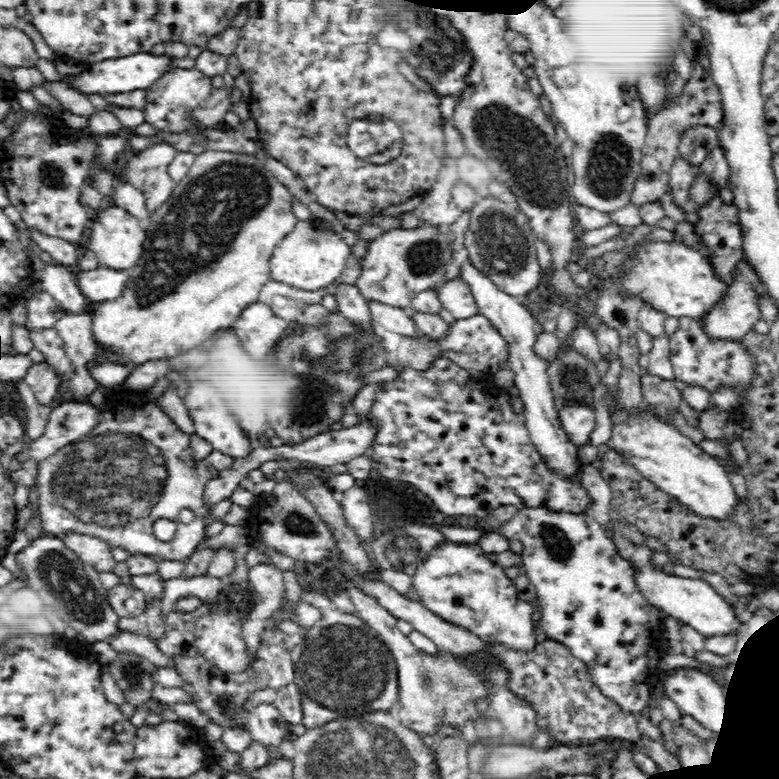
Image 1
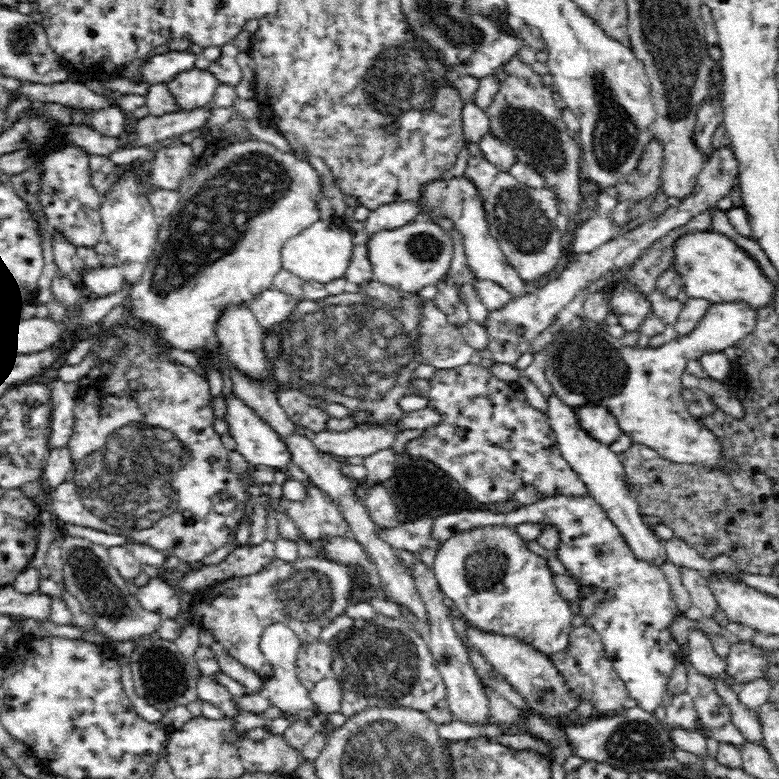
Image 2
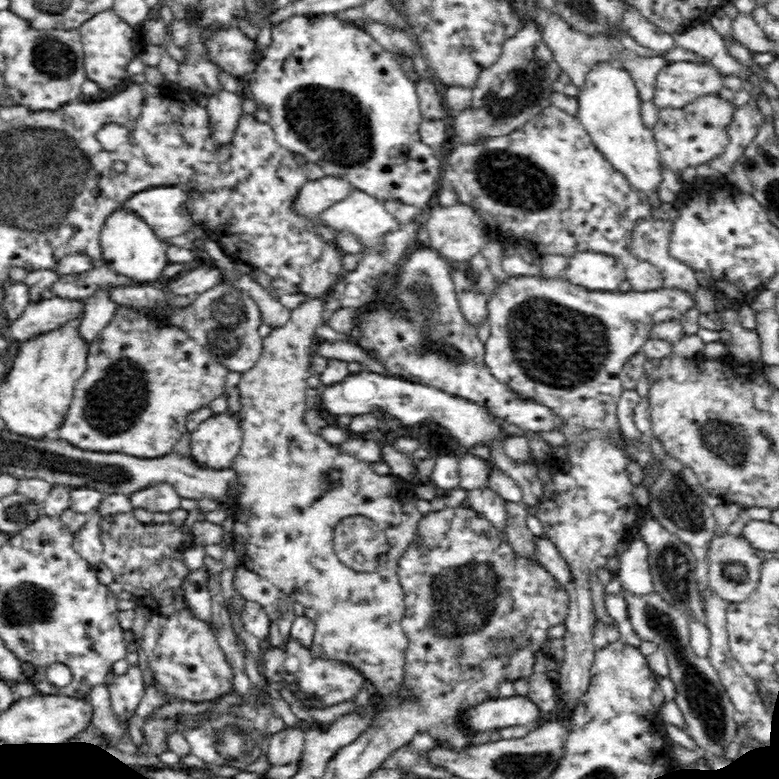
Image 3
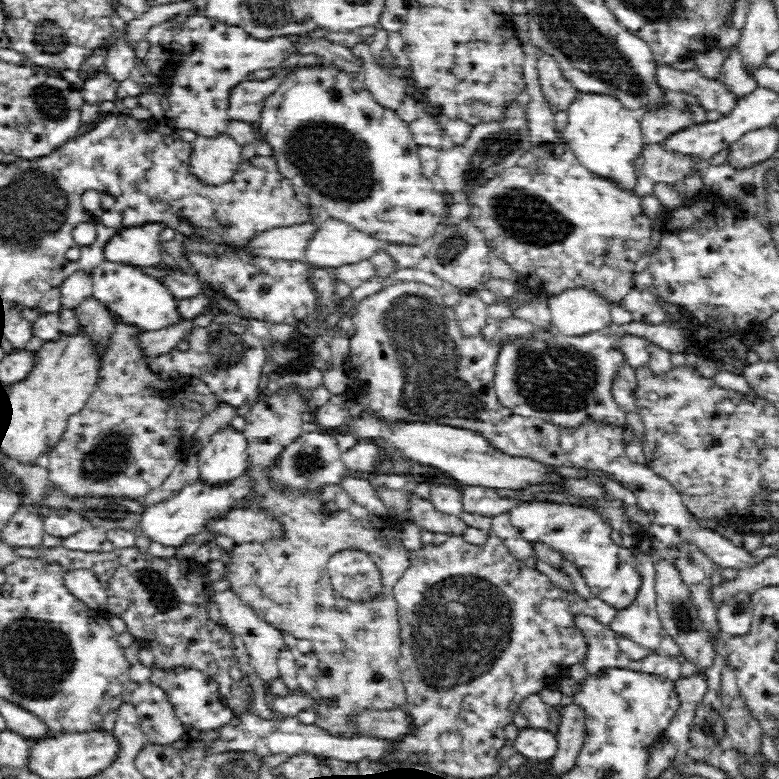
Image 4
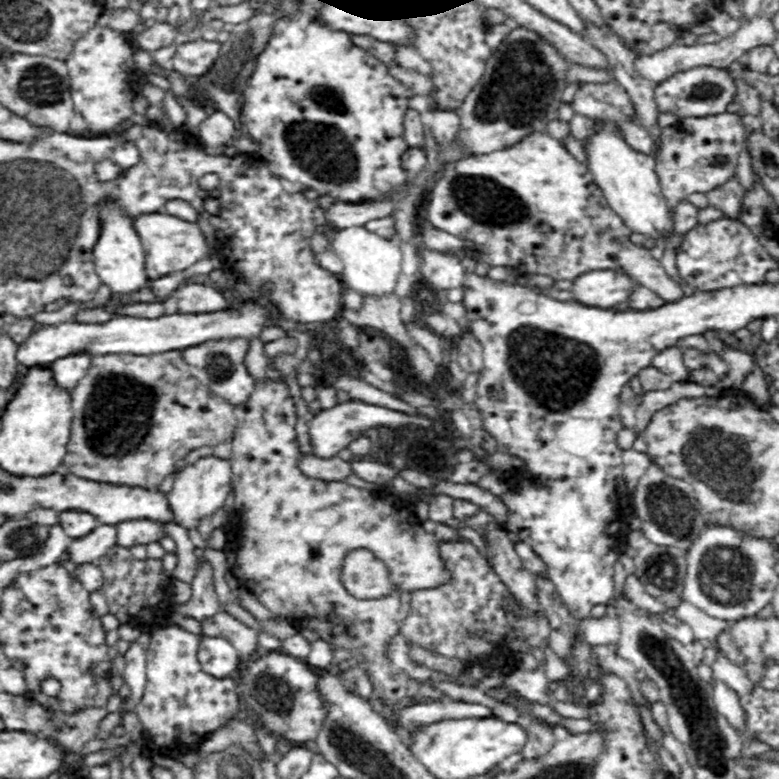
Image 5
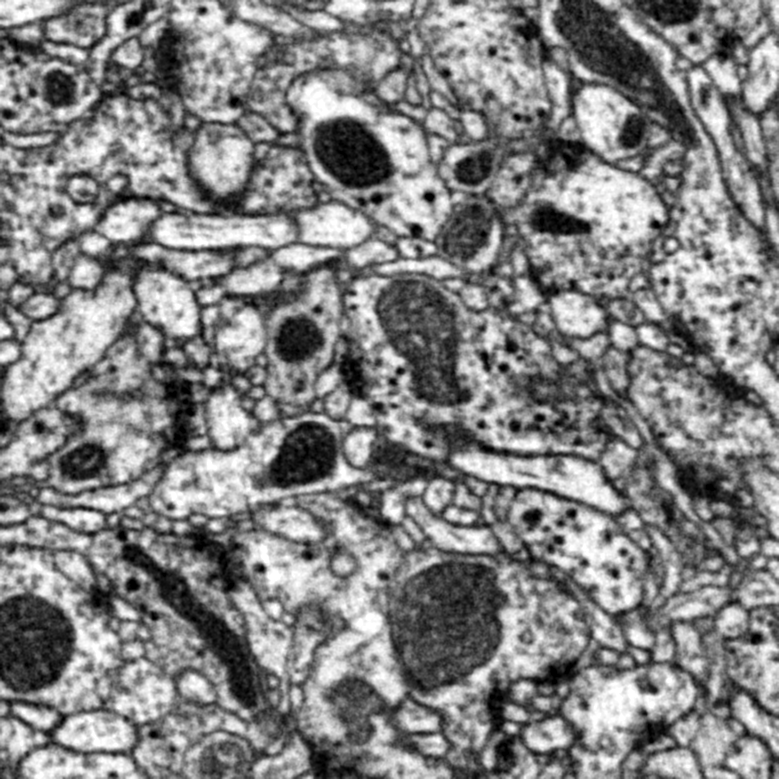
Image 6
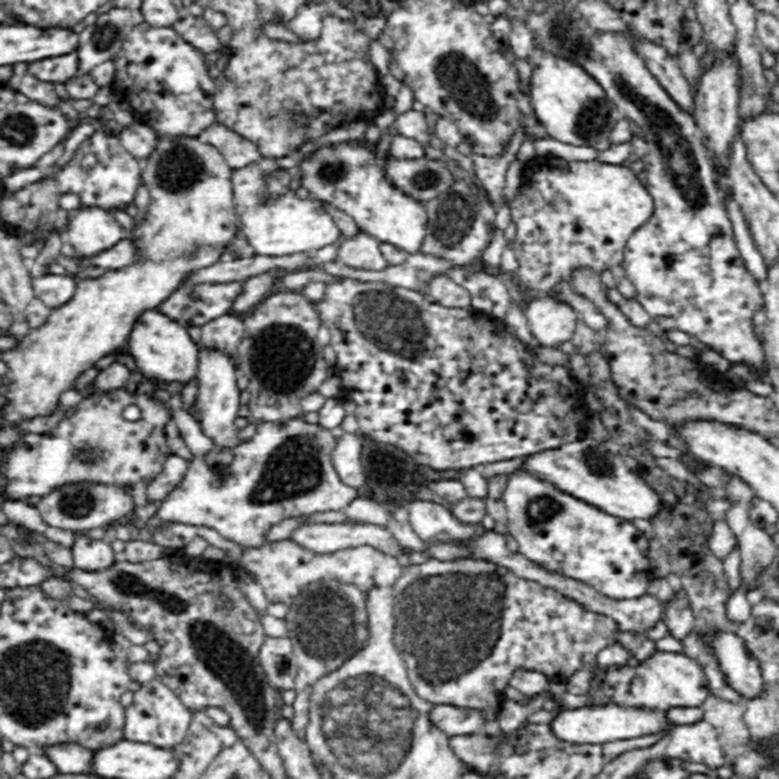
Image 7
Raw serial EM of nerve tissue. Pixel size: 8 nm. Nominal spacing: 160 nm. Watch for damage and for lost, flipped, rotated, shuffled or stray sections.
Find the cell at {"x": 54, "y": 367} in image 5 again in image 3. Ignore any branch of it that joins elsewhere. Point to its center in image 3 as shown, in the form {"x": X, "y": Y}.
{"x": 99, "y": 309}

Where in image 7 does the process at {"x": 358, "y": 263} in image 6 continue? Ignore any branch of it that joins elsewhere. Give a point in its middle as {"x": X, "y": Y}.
{"x": 363, "y": 252}

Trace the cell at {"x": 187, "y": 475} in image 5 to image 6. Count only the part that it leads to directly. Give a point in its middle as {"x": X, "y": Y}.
{"x": 228, "y": 424}

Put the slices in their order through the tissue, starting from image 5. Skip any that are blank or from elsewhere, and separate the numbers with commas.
5, 3, 4, 6, 7, 1, 2

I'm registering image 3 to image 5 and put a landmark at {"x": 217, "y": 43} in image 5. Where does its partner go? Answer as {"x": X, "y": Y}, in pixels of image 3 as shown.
{"x": 225, "y": 11}

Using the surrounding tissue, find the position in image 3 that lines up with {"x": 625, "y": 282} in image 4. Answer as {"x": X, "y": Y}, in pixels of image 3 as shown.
{"x": 630, "y": 255}

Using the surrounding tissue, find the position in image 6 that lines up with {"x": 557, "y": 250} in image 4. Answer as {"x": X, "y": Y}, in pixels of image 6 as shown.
{"x": 563, "y": 242}

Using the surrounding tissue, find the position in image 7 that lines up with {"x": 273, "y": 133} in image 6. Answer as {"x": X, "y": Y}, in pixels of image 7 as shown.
{"x": 241, "y": 146}

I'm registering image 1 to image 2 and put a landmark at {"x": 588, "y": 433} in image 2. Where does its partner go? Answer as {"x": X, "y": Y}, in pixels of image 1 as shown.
{"x": 569, "y": 452}

